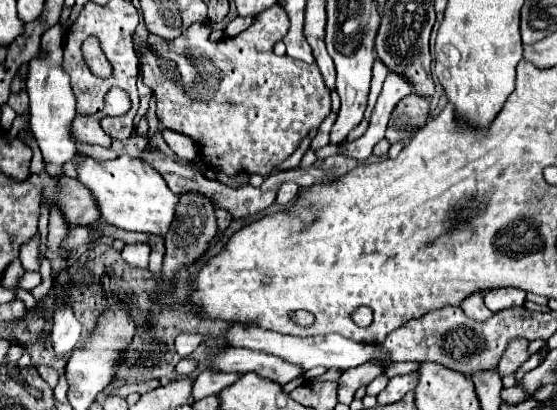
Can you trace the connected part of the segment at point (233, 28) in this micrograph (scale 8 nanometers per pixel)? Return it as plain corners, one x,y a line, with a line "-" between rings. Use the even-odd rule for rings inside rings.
235,17
235,19
233,19
229,25
227,25
227,29
225,29
225,35
227,35
227,37
235,37
235,35
239,35
239,33
243,32
254,22
255,17

